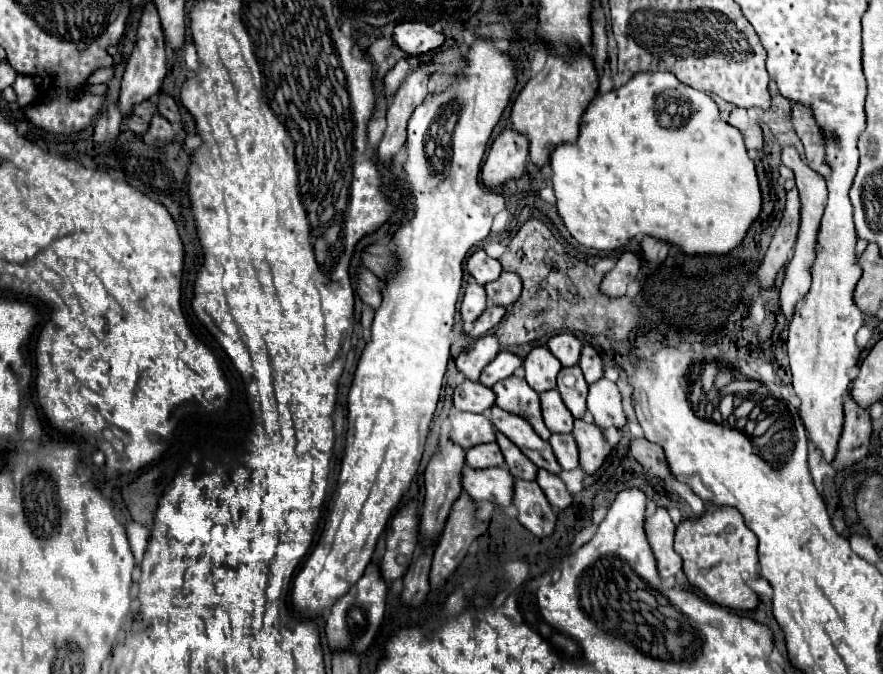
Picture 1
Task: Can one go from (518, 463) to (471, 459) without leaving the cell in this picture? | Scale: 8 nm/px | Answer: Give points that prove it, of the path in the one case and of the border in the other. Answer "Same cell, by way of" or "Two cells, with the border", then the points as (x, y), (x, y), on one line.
Two cells, with the border (496, 441), (498, 443), (498, 446), (500, 447), (500, 450), (502, 451), (502, 454), (504, 455), (505, 467)

